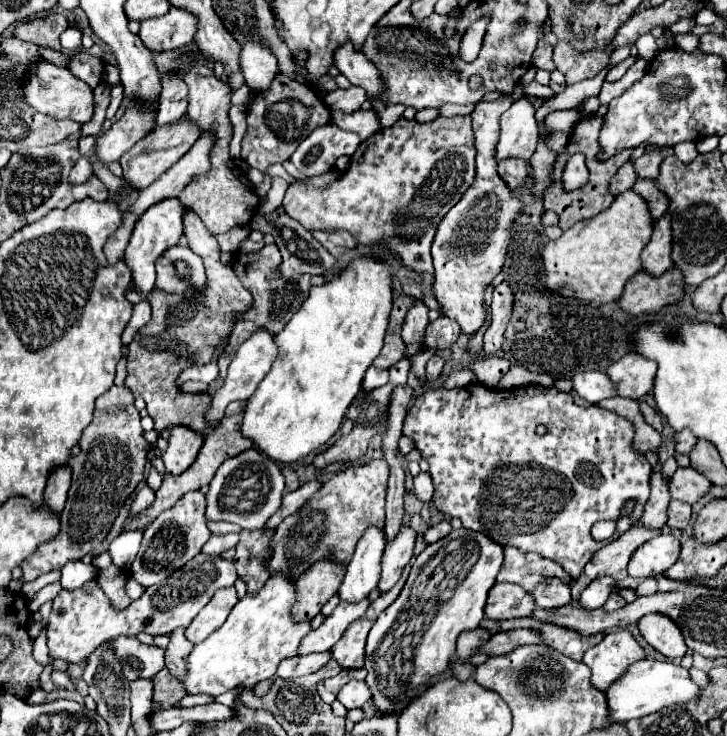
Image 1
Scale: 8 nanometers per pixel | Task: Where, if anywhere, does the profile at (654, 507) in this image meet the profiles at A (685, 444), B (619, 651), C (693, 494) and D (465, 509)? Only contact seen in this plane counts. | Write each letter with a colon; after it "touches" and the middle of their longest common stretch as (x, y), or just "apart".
A: apart
B: apart
C: touches (668, 489)
D: touches (647, 498)

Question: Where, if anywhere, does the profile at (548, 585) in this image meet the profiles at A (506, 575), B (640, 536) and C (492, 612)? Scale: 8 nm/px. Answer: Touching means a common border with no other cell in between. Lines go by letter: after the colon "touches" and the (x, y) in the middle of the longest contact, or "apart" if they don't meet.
A: touches (551, 576)
B: touches (571, 593)
C: touches (534, 599)

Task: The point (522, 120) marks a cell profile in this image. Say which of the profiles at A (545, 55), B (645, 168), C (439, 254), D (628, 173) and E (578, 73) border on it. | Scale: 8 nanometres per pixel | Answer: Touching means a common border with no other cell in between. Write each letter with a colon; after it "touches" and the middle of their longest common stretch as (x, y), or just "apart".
A: apart
B: apart
C: touches (498, 132)
D: apart
E: apart

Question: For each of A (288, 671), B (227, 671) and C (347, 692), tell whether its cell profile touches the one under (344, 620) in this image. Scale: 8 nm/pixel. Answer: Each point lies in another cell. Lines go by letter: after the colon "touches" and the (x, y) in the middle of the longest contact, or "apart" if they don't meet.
A: touches (314, 652)
B: touches (301, 641)
C: apart

